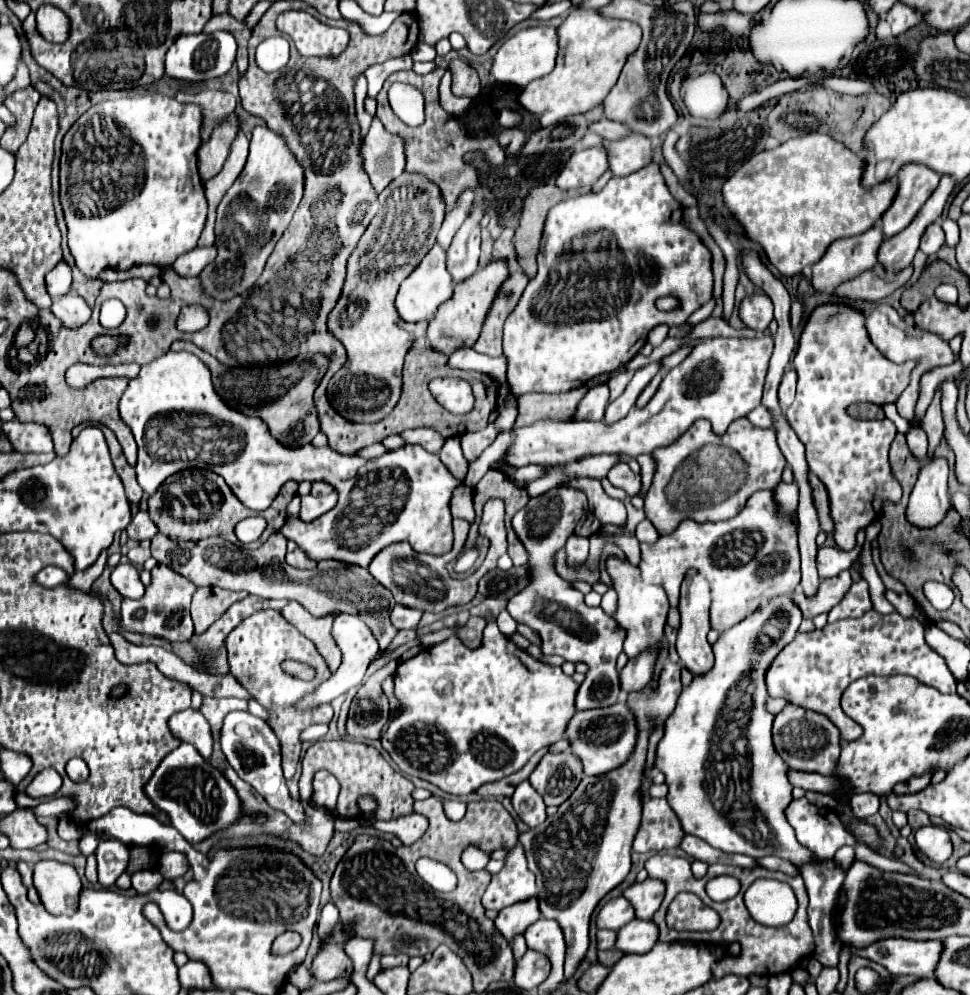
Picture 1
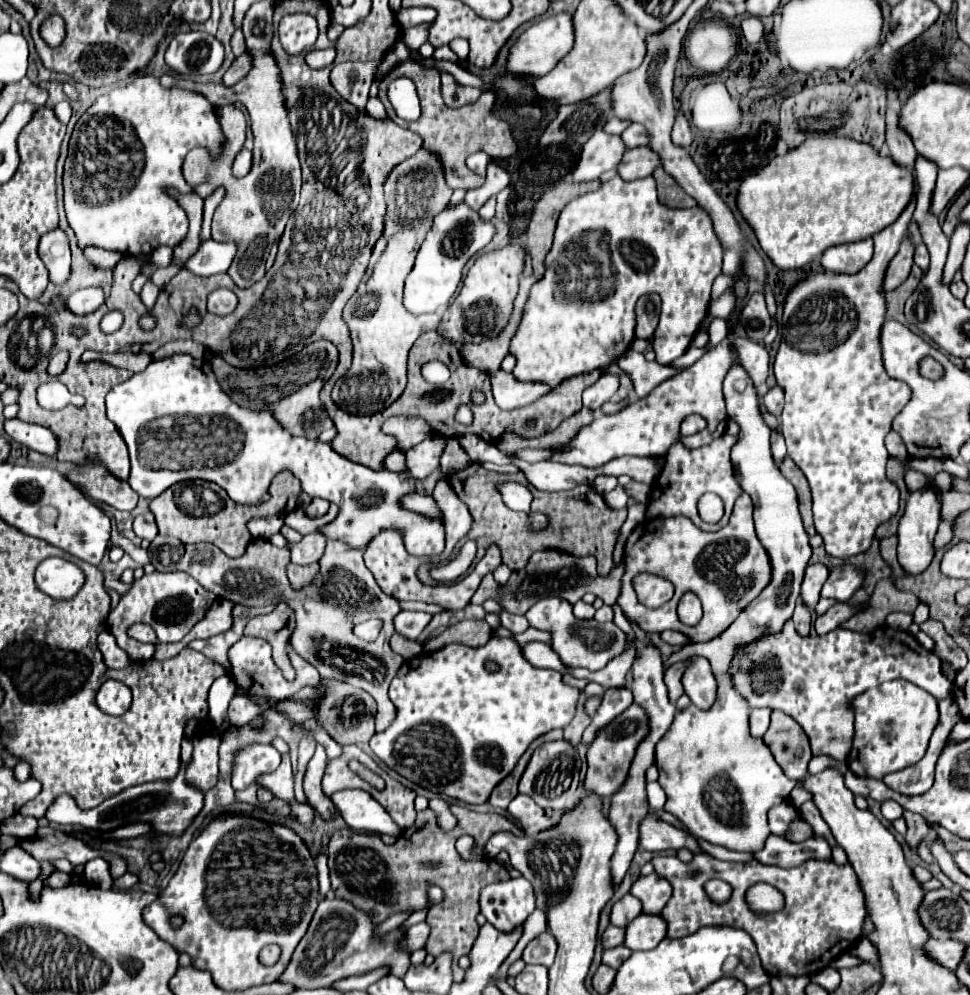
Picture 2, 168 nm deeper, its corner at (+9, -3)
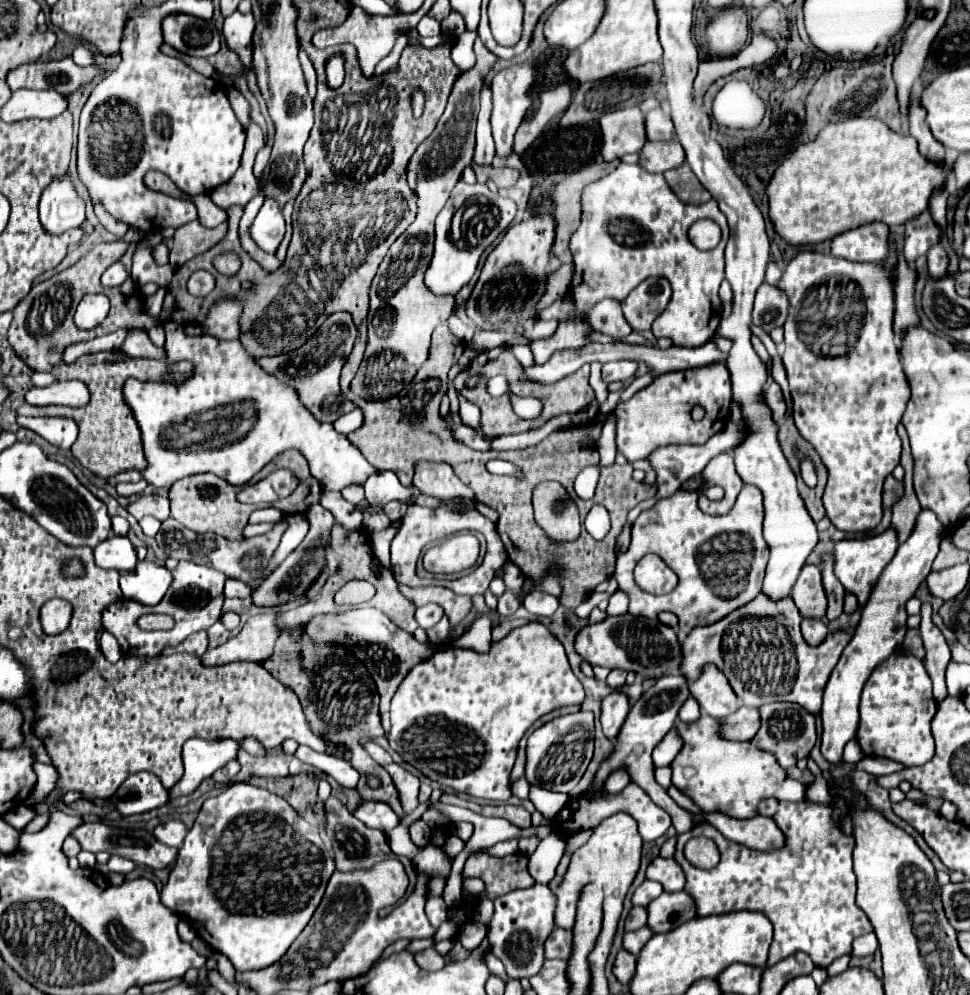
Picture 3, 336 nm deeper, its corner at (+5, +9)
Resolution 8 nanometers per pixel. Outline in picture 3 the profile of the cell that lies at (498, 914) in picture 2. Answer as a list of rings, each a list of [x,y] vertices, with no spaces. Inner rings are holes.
[[[535,883],[529,889],[511,891],[495,899],[493,917],[487,923],[487,941],[497,959],[503,961],[509,979],[529,979],[543,969],[545,949],[543,943],[555,929],[555,907],[557,899],[547,885]]]

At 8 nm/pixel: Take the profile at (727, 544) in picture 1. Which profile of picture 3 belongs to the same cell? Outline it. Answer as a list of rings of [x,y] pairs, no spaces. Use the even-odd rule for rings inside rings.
[[[745,485],[733,509],[719,517],[705,515],[697,507],[697,499],[697,491],[679,489],[675,495],[659,499],[651,509],[643,511],[631,527],[631,545],[617,557],[617,569],[613,575],[619,587],[631,595],[631,615],[655,619],[659,611],[671,611],[679,617],[681,635],[687,635],[697,625],[711,625],[723,619],[759,595],[769,561],[769,547],[761,535],[765,515],[763,495],[757,487]],[[647,553],[659,555],[679,577],[675,591],[669,595],[649,595],[635,583],[633,567]]]

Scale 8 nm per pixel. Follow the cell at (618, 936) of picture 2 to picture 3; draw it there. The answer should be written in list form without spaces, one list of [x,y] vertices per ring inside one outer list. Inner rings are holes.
[[[633,907],[625,921],[625,931],[635,931],[647,925],[647,907]]]

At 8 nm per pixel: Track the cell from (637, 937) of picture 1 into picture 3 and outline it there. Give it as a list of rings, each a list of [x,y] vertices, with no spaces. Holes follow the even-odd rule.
[[[687,891],[679,893],[663,893],[659,899],[649,903],[649,927],[655,933],[671,931],[689,919],[693,919],[695,913],[695,899]]]

